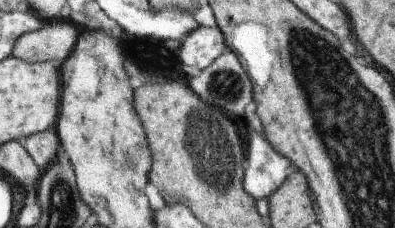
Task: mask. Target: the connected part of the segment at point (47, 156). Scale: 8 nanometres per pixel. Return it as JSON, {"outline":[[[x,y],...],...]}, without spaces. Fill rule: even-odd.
{"outline":[[[50,126],[48,130],[29,135],[22,142],[25,145],[26,152],[42,172],[56,160],[58,148],[61,146],[56,126]]]}

